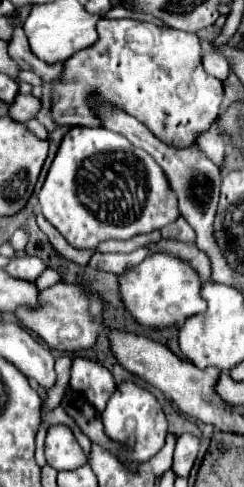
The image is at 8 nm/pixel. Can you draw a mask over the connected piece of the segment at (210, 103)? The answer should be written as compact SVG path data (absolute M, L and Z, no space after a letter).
M100 19L98 21L98 27L96 27L100 39L94 47L88 47L84 51L78 51L74 57L70 57L62 67L62 77L58 81L52 81L52 121L56 125L68 125L68 127L76 127L76 125L82 125L82 127L104 127L102 125L102 119L98 115L98 109L96 105L90 101L92 95L98 95L98 101L106 101L110 103L112 107L116 109L122 109L124 113L136 117L138 121L142 121L158 139L166 141L168 145L174 145L174 147L192 147L196 143L196 139L206 133L210 129L210 125L214 123L214 119L218 117L218 107L222 103L222 95L224 95L224 89L222 89L222 81L208 75L202 67L202 51L200 51L200 42L196 33L188 33L184 31L160 31L160 25L156 23L148 23L148 21L136 21L136 19Z

